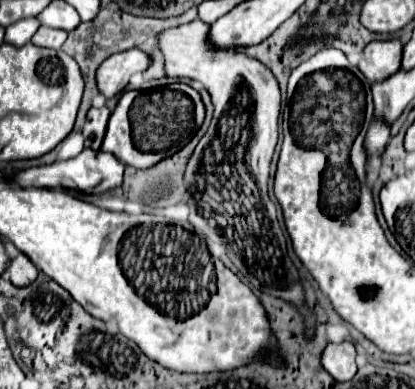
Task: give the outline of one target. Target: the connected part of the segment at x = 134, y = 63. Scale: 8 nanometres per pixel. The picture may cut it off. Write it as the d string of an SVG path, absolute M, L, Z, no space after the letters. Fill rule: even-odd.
M138 49L114 53L96 71L98 91L106 99L118 95L128 85L132 73L142 73L148 67L148 63L150 63L148 55Z

